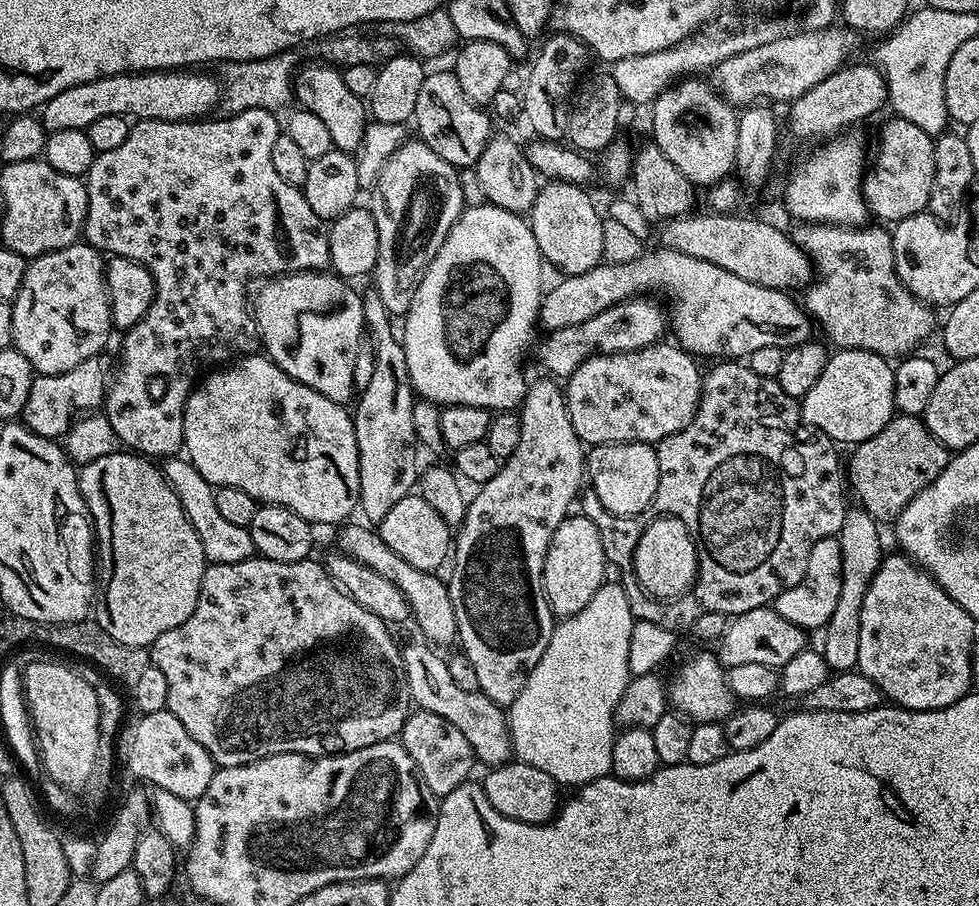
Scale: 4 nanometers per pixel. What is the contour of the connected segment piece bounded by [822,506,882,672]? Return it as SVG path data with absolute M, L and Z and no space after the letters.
M856 506L854 510L845 511L844 521L838 533L838 575L840 592L834 597L836 605L834 614L830 614L828 623L823 625L824 645L822 651L829 669L846 672L856 668L858 654L858 630L862 630L862 602L866 590L874 578L882 559L880 552L881 525L873 520L872 515Z

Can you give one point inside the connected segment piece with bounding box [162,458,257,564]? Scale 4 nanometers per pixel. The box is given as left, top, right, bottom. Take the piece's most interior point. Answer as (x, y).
(222, 542)

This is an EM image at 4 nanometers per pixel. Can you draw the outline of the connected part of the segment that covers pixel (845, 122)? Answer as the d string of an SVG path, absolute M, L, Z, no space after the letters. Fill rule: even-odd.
M875 63L856 64L853 68L842 67L834 74L830 74L830 78L818 82L818 86L806 90L806 94L791 101L789 108L792 109L788 112L788 128L800 140L823 142L849 129L846 127L850 124L866 119L868 112L860 108L860 100L876 100L879 96L881 98L884 91L885 80ZM828 108L832 112L828 112Z

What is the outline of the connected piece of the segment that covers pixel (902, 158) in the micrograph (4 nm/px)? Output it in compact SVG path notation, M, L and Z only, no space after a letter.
M898 115L891 119L880 128L880 145L864 173L862 187L869 213L895 222L927 209L930 186L934 186L934 136Z

